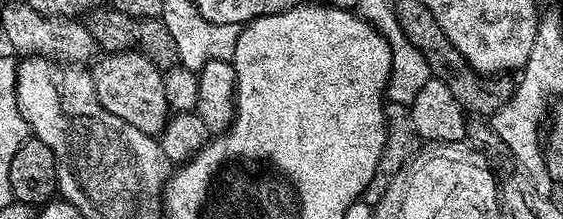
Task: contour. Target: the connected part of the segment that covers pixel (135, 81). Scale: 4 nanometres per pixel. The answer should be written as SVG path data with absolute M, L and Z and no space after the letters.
M131 50L99 55L93 61L92 75L96 99L100 106L104 106L104 110L108 110L108 114L124 118L128 126L136 126L136 130L152 137L157 137L164 131L166 122L172 115L168 98L164 98L164 72L143 52Z

